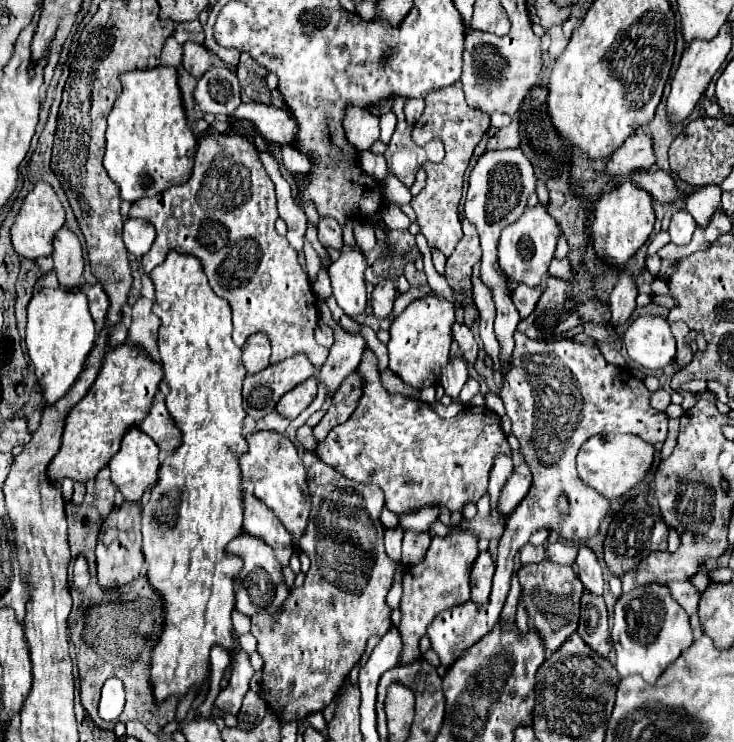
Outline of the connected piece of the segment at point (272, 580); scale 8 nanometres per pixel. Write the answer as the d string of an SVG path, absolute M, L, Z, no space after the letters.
M240 534L234 538L228 548L228 552L234 552L244 560L244 568L240 572L240 582L236 586L236 610L254 616L254 614L278 614L282 610L282 604L288 596L288 586L282 576L282 566L278 564L274 552L270 546L266 546L262 540L250 536L250 534Z

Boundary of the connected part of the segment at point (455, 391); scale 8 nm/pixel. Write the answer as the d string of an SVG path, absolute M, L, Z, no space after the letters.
M462 358L448 360L446 368L442 368L442 372L440 372L440 384L444 386L446 394L452 396L452 400L458 400L456 396L460 394L466 380L468 380L468 366Z

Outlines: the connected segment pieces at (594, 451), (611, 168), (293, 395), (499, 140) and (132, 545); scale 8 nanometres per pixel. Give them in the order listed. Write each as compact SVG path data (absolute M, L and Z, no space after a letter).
M614 434L614 436L592 436L582 444L576 456L576 468L580 480L594 488L598 494L602 494L608 500L620 498L624 492L634 488L650 470L654 460L654 446L644 442L638 436L630 434Z
M634 134L624 140L614 156L610 156L606 174L610 174L612 178L626 178L634 170L650 170L654 164L656 158L652 152L652 138L646 134Z
M310 378L298 384L298 388L292 388L290 392L286 392L286 396L282 396L282 400L278 402L276 410L282 416L294 420L302 410L306 410L312 404L314 398L316 398L316 378Z
M512 120L508 128L498 130L486 144L488 150L506 150L506 148L518 148L520 146L520 136L518 136L518 120Z
M124 502L120 508L114 508L110 516L104 520L98 544L96 544L96 572L98 572L98 584L106 590L118 590L132 580L136 580L144 566L144 556L140 552L140 510L138 504Z

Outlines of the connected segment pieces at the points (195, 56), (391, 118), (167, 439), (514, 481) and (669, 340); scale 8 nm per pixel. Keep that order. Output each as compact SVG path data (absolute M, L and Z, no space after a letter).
M196 42L184 44L182 64L194 78L202 78L212 68L212 60L210 60L208 50L202 44L196 44Z
M390 111L380 117L380 140L388 144L397 124L396 115Z
M156 402L138 428L158 444L162 460L180 446L180 430L172 422L164 402Z
M526 462L518 464L512 472L512 476L508 478L508 482L504 484L502 492L500 492L500 498L498 498L498 506L496 506L496 512L502 514L502 516L508 516L516 506L518 506L518 500L522 500L528 490L530 490L530 484L532 484L532 474L530 474L530 468Z
M638 316L630 322L622 340L628 356L650 370L664 368L676 356L676 340L670 324L660 316Z

